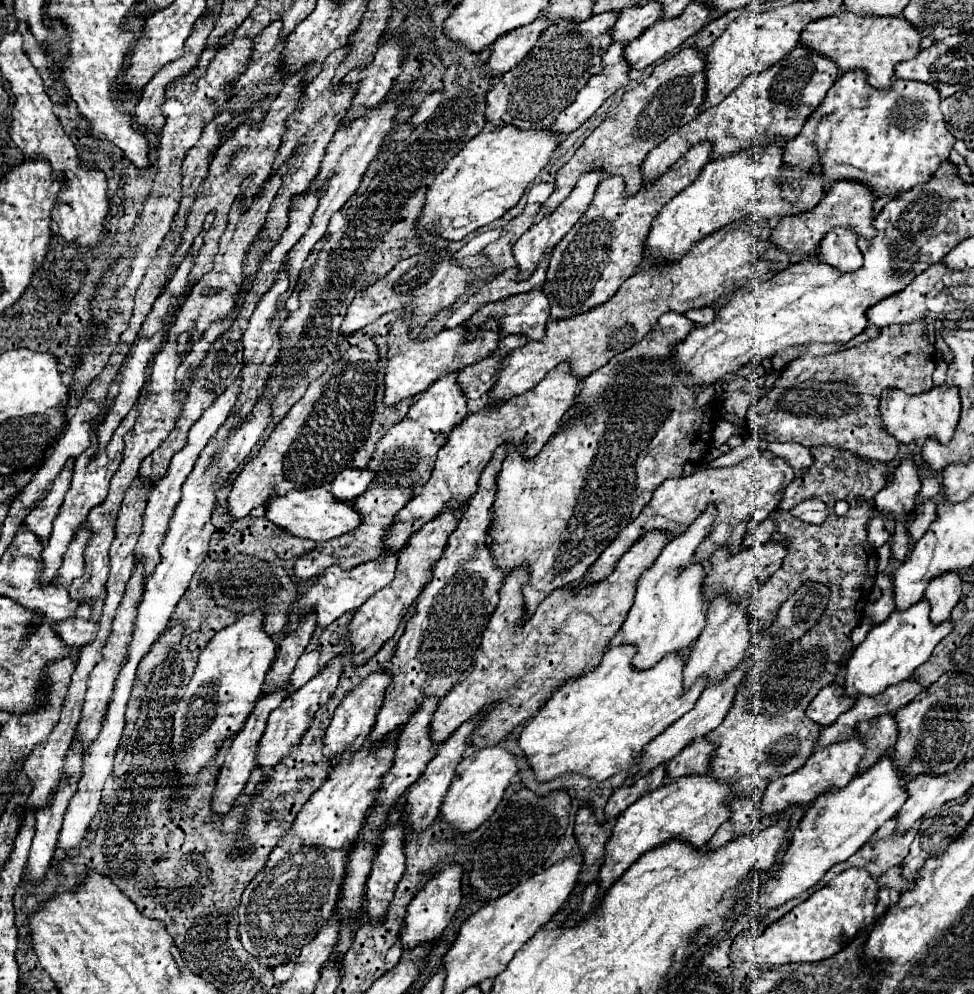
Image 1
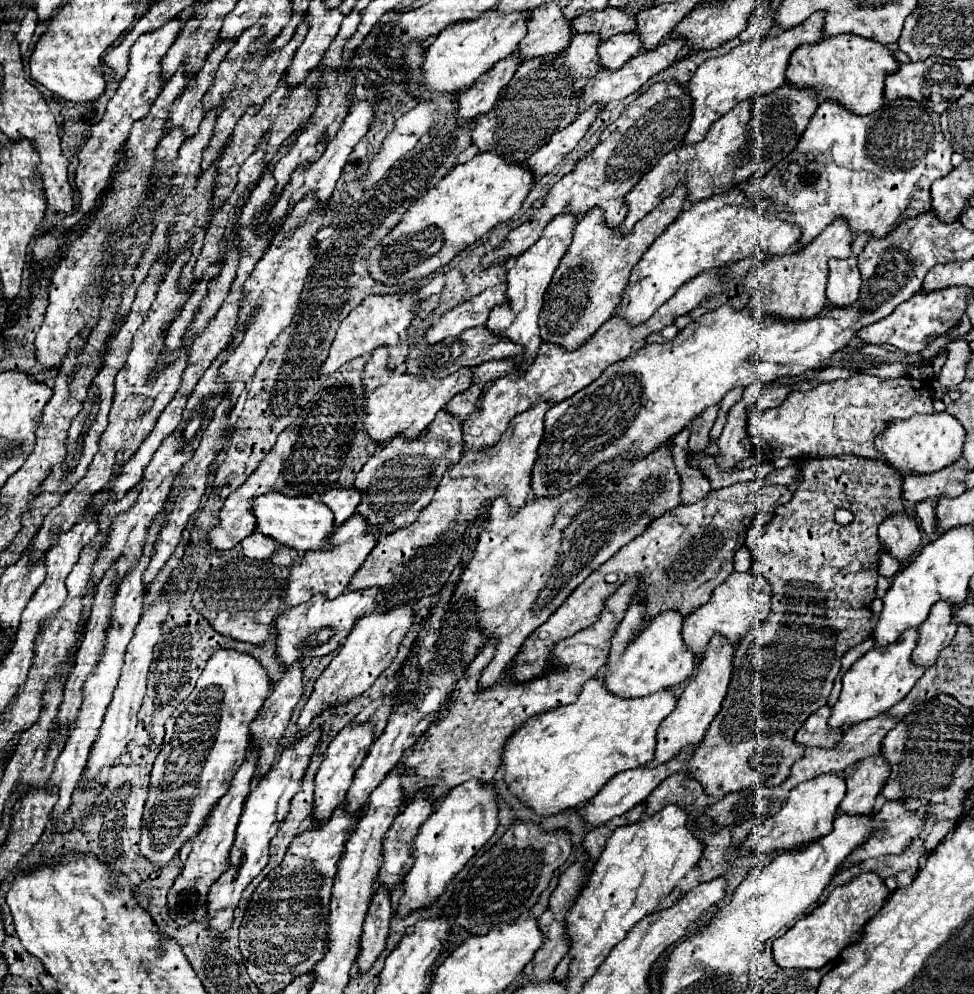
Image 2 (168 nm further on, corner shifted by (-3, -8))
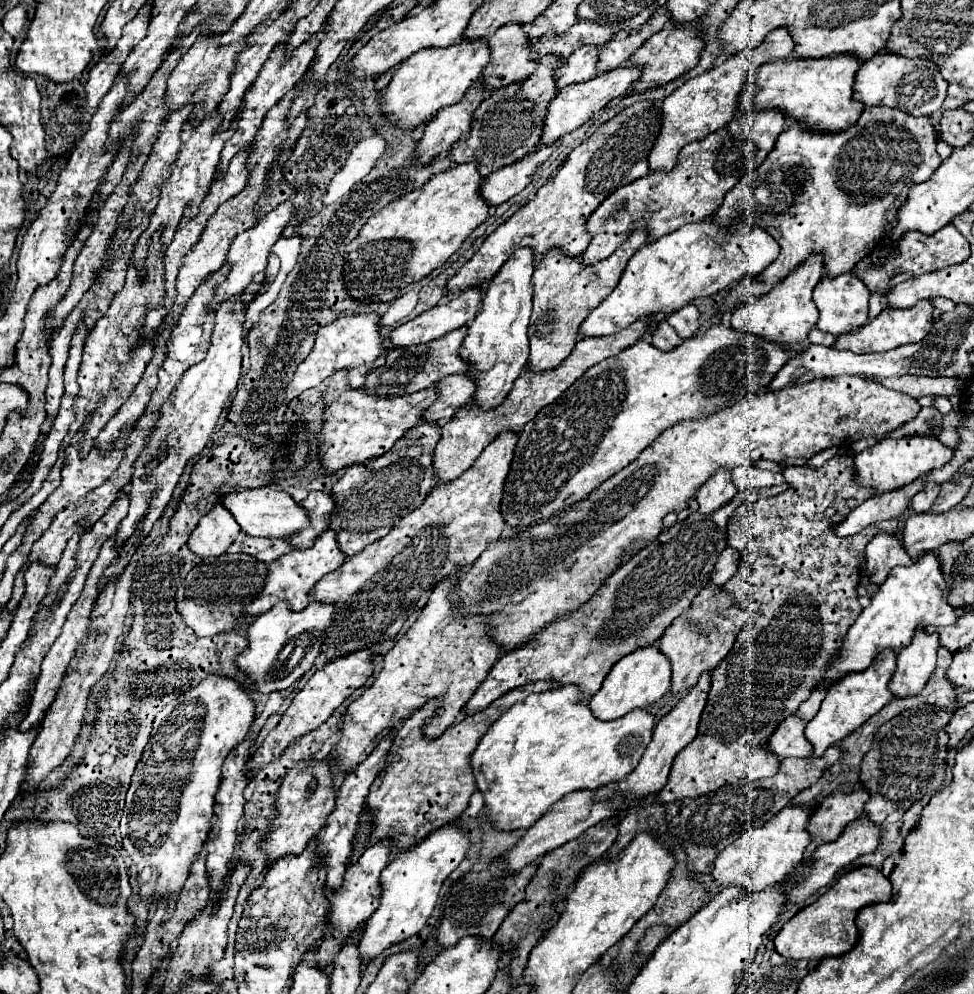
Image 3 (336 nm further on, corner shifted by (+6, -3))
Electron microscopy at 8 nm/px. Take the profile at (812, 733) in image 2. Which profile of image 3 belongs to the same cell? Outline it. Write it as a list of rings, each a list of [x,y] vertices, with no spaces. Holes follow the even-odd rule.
[[[796,715],[786,717],[782,723],[778,723],[778,727],[770,735],[770,739],[766,739],[766,749],[770,749],[770,753],[778,755],[780,759],[810,757],[812,745],[804,737],[804,727],[806,727],[806,723],[802,719],[798,719]]]

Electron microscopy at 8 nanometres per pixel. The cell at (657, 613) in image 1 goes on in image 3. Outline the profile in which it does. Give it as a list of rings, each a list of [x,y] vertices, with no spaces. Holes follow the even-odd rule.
[[[656,645],[644,647],[622,657],[602,683],[602,689],[588,701],[594,717],[602,721],[614,721],[634,709],[646,709],[654,705],[670,689],[670,661],[660,653]]]

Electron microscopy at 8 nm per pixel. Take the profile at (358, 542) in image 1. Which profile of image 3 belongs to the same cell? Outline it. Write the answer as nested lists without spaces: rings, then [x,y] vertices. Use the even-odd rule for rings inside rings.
[[[328,529],[328,531],[324,531],[316,539],[314,547],[310,547],[310,549],[296,549],[296,551],[286,553],[286,555],[278,557],[276,561],[268,563],[266,565],[268,573],[266,573],[264,589],[260,591],[260,595],[250,605],[246,605],[246,611],[242,611],[242,613],[244,615],[250,615],[250,617],[252,615],[262,615],[266,609],[274,607],[278,601],[286,601],[292,611],[302,611],[310,603],[308,591],[316,585],[316,581],[320,581],[326,573],[338,569],[342,563],[344,563],[344,555],[338,549],[336,533]]]

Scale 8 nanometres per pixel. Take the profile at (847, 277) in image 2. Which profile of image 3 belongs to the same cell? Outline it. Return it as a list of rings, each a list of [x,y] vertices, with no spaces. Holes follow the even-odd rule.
[[[844,273],[836,279],[822,279],[814,289],[814,303],[820,311],[816,327],[824,333],[832,333],[834,337],[860,331],[868,323],[868,299],[870,299],[868,287],[852,273]]]

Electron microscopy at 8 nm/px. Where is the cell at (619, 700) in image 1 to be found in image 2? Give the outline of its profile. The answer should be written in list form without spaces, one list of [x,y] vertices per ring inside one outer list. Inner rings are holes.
[[[591,678],[583,688],[579,700],[575,704],[555,708],[543,712],[531,720],[527,720],[509,740],[503,752],[505,766],[505,782],[509,790],[523,800],[523,804],[531,806],[539,816],[557,814],[565,808],[575,808],[591,800],[615,774],[643,766],[655,758],[657,744],[657,728],[675,708],[677,698],[673,688],[663,688],[663,692],[655,692],[651,696],[641,698],[621,698],[607,690],[603,678]]]

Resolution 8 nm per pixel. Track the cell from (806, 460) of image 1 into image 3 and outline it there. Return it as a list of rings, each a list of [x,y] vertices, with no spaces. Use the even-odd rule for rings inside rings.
[[[738,467],[730,473],[732,477],[732,483],[738,491],[744,491],[744,489],[762,489],[762,487],[772,487],[772,485],[782,485],[784,483],[784,477],[782,473],[772,473],[772,471],[762,471],[758,467]]]

